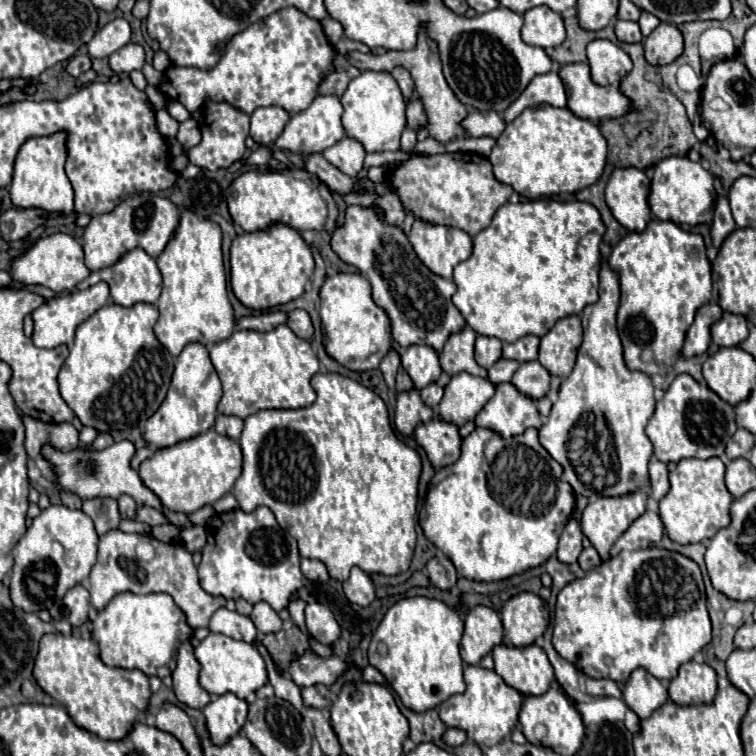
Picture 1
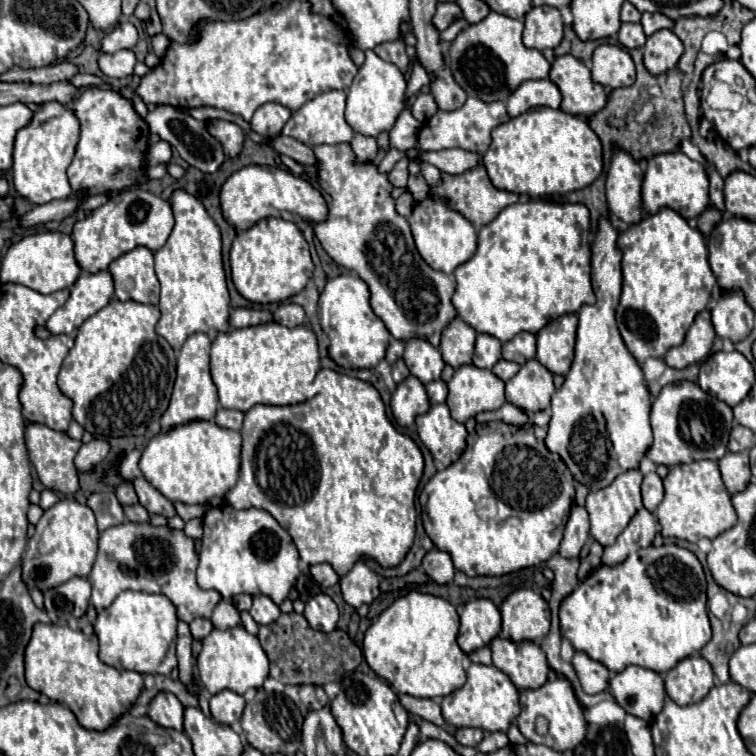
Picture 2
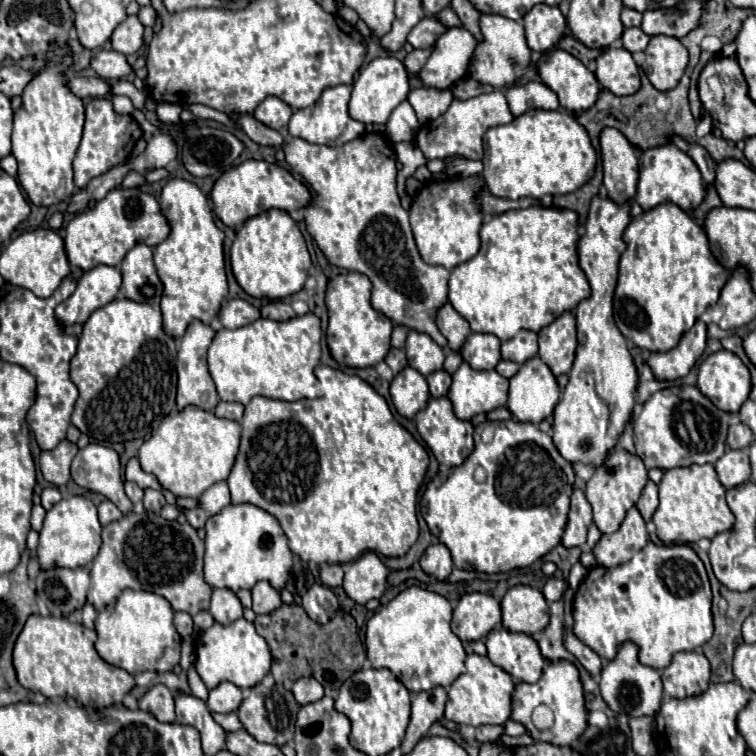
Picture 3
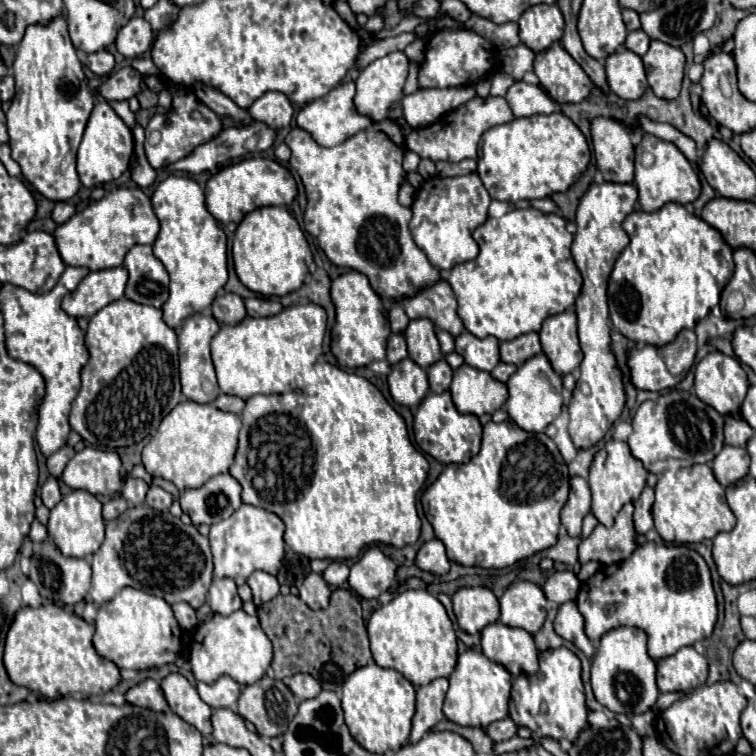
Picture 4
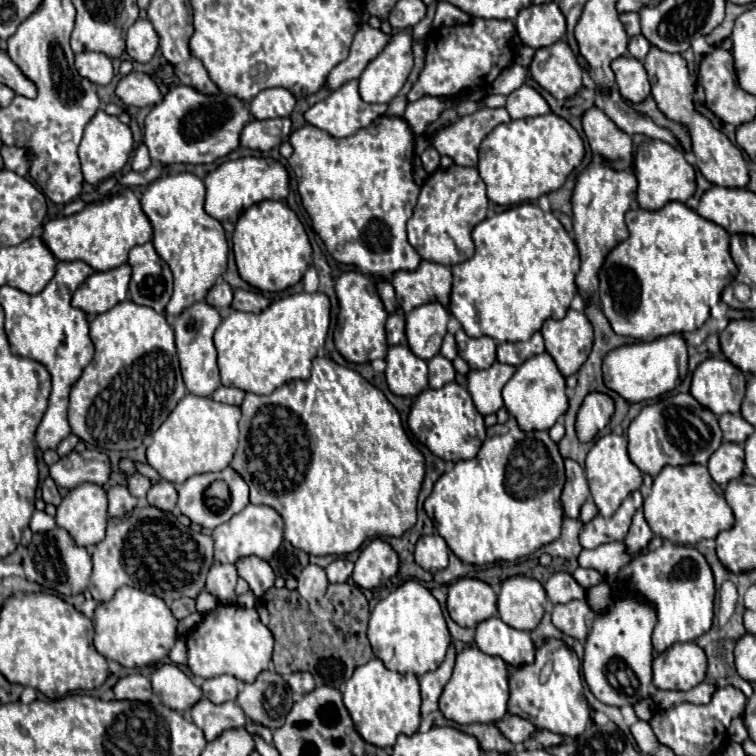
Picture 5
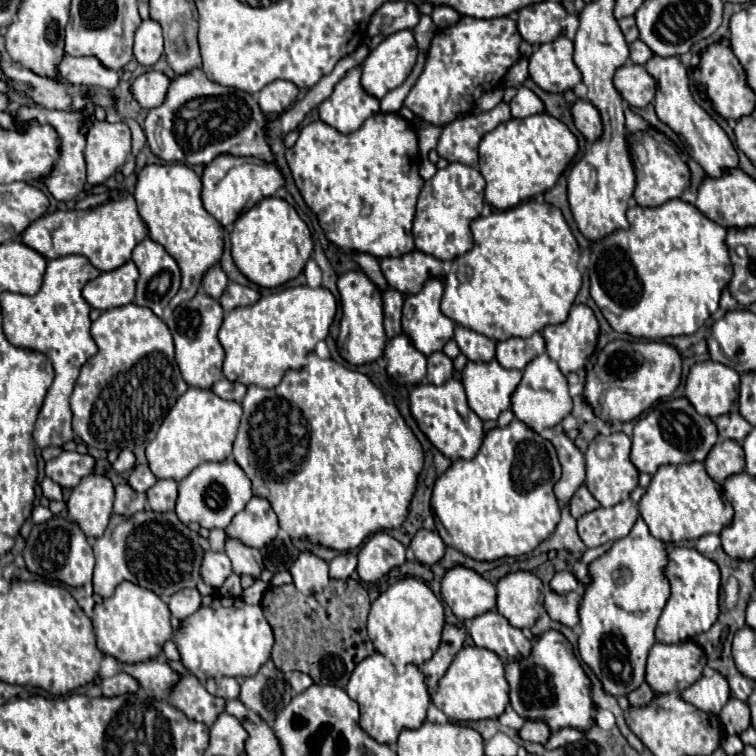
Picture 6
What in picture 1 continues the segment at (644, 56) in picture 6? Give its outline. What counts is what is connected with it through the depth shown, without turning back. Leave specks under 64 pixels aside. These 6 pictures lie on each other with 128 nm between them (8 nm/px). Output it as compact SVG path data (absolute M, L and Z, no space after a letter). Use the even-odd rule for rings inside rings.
M618 20L616 22L616 36L620 42L642 42L642 32L638 22L626 22L626 20Z

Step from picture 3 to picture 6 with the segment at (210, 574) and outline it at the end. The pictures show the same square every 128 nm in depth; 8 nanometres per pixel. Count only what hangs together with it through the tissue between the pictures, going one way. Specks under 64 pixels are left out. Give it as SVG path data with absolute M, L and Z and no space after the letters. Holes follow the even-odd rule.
M254 496L242 512L238 512L232 524L226 528L226 534L240 538L252 548L262 548L272 542L278 532L278 518L266 498Z

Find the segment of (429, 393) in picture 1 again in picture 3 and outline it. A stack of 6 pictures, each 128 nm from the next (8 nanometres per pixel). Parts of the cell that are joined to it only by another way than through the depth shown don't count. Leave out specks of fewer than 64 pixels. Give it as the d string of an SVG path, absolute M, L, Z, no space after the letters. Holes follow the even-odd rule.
M442 368L442 370L436 370L432 372L430 376L426 376L428 380L428 386L430 386L430 396L444 396L450 388L450 382L452 382L452 376Z

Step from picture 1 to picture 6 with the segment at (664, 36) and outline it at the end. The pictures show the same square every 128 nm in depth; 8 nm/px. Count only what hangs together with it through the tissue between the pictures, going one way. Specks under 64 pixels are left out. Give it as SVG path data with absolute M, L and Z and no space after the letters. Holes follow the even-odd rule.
M652 56L652 60L648 60L648 64L644 68L658 84L658 92L656 92L656 100L654 100L658 118L664 124L668 124L684 140L686 152L704 168L704 172L708 176L720 176L720 172L724 172L724 168L738 166L738 154L736 154L730 138L726 136L726 132L704 108L700 108L694 102L684 64L678 58Z

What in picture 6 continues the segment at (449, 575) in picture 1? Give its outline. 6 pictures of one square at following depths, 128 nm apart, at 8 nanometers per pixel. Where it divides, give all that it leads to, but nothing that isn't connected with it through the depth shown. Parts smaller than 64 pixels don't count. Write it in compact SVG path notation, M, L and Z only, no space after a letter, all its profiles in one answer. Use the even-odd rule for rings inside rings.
M418 530L410 542L410 548L414 552L414 558L426 566L432 566L444 556L446 544L434 530Z

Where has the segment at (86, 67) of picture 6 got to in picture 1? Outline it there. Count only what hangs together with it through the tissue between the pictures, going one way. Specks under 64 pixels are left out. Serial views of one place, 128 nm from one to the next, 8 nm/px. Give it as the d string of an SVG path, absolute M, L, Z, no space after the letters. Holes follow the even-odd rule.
M126 44L110 56L110 68L116 74L130 74L144 66L144 48L138 44Z

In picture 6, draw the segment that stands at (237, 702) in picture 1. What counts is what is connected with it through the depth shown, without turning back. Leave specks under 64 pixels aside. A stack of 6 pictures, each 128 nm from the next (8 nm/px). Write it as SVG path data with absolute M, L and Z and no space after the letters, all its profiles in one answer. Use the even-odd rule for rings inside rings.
M228 676L210 678L210 680L206 682L206 688L208 688L208 692L212 692L214 696L220 696L220 698L224 698L224 700L238 698L238 692L240 692L238 680L236 680L236 678L228 678Z

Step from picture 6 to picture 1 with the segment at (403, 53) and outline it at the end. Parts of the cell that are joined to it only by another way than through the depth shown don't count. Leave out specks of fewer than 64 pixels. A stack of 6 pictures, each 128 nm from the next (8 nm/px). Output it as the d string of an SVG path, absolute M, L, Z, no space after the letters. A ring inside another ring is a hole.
M343 37L335 46L337 52L345 55L349 51L357 50L363 53L371 52L371 49L360 42L352 41L346 37ZM364 70L360 76L350 80L346 92L342 94L342 124L346 128L346 136L362 142L366 152L380 150L400 150L400 134L406 126L406 100L390 72L374 72Z

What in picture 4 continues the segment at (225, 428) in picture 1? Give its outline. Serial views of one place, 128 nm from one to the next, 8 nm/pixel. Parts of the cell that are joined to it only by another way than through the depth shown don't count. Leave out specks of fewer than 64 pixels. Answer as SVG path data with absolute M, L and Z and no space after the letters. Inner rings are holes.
M220 394L216 400L214 400L214 406L220 408L220 410L226 410L226 412L236 412L240 414L244 410L244 400L238 398L238 396L230 396L230 394Z

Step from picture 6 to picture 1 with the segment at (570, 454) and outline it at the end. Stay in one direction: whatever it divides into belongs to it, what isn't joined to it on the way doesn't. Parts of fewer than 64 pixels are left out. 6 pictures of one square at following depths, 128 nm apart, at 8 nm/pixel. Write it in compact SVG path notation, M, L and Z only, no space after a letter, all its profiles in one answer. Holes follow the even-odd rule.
M570 518L570 522L566 524L566 528L560 536L556 556L560 562L574 564L578 560L580 552L582 552L582 528L576 518Z

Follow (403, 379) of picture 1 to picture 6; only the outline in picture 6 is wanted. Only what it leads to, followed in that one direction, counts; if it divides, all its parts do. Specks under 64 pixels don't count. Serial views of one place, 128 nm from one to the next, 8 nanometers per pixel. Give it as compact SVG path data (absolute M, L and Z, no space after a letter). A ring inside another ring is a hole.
M392 286L384 288L382 296L384 296L384 326L386 326L386 336L392 338L392 336L398 336L402 332L400 318L402 318L404 296L398 290L394 290Z

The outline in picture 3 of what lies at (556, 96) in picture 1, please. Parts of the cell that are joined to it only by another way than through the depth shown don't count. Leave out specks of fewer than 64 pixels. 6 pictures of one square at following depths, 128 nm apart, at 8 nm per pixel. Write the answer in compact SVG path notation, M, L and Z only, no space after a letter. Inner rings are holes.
M524 82L524 84L510 86L506 90L506 100L514 116L520 116L532 108L540 108L540 110L560 108L556 94L542 82Z

